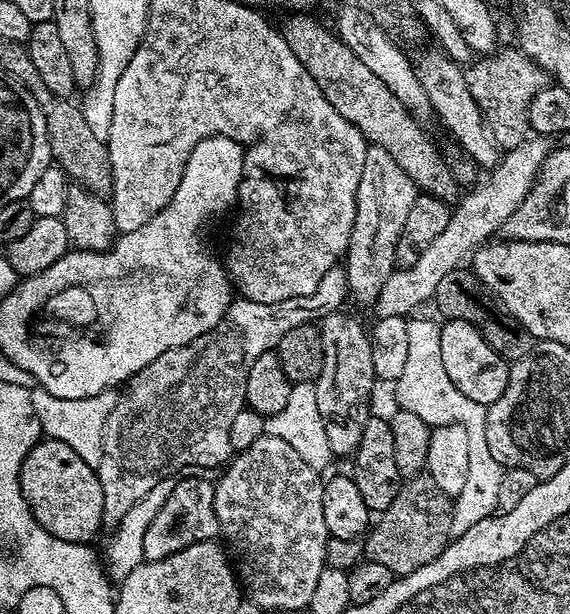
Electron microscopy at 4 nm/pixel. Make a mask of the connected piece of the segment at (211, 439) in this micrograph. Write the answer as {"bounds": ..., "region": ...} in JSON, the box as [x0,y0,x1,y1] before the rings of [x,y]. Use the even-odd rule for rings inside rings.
{"bounds":[95,267,349,522],"region":[[[337,267],[326,271],[322,283],[318,283],[316,290],[305,297],[291,297],[279,301],[277,305],[254,305],[243,299],[233,300],[217,328],[182,347],[174,347],[158,355],[154,363],[135,373],[117,396],[114,411],[110,411],[102,431],[102,459],[95,470],[102,483],[105,522],[120,521],[130,507],[144,501],[147,493],[158,488],[171,473],[179,474],[183,465],[201,465],[204,469],[223,466],[234,453],[230,443],[230,426],[234,424],[238,411],[246,407],[246,379],[250,375],[250,367],[254,367],[254,359],[275,350],[286,331],[319,322],[325,313],[337,312],[343,306],[340,304],[349,297],[348,277],[343,268]]]}

